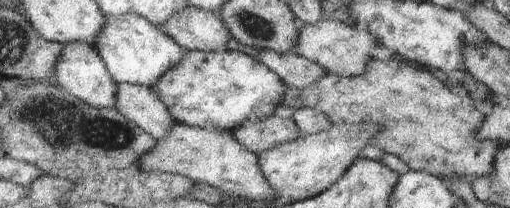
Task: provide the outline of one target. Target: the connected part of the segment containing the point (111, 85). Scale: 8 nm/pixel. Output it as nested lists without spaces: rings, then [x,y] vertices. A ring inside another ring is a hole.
[[[83,41],[67,43],[54,69],[54,80],[75,97],[97,108],[116,108],[117,83],[100,53],[91,44]]]

